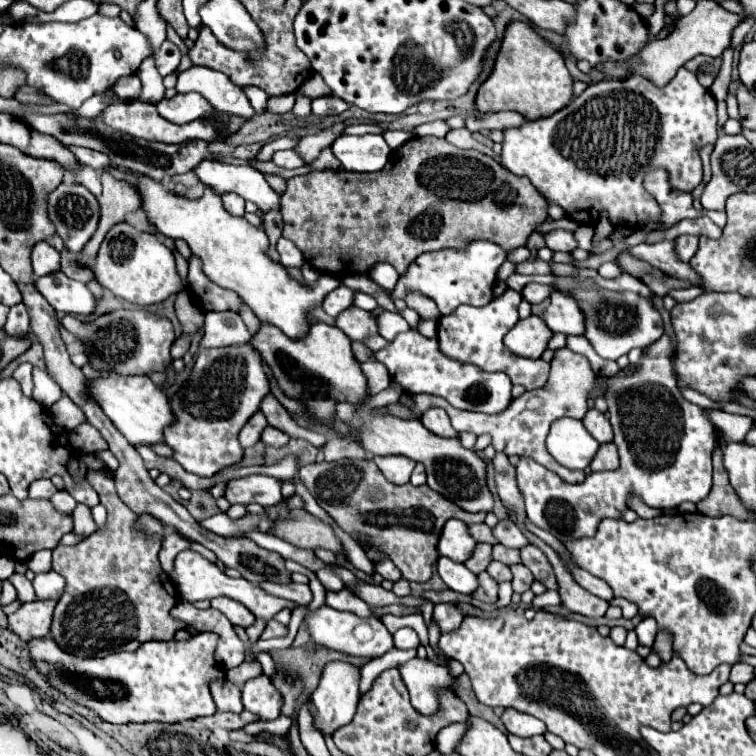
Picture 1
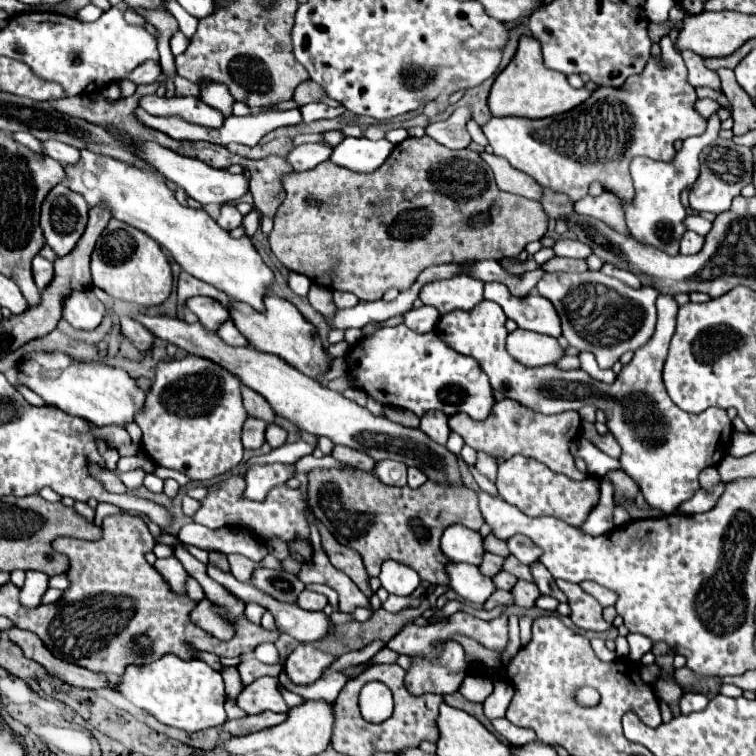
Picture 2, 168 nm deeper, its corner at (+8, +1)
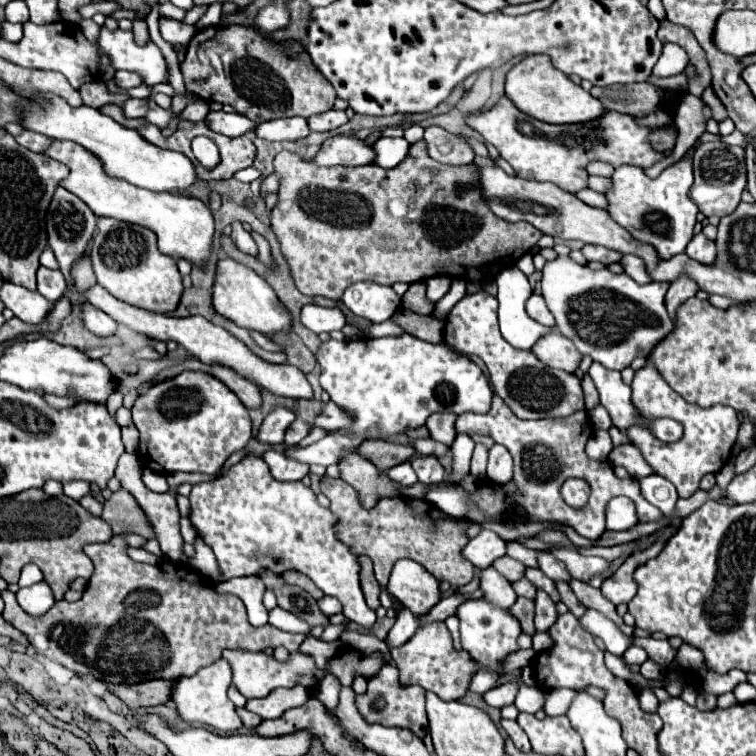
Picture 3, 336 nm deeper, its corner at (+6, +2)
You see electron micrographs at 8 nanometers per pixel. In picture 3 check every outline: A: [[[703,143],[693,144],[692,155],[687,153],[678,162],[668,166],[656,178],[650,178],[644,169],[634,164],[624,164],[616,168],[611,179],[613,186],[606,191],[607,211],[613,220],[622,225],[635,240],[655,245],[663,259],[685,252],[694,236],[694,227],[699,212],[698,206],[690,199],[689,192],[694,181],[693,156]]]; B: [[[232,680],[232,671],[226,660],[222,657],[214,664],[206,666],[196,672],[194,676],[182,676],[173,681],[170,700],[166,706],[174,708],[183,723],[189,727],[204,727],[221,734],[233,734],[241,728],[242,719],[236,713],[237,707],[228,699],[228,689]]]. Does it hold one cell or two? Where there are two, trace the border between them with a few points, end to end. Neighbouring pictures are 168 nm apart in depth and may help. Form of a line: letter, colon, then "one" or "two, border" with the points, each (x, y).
A: one
B: one

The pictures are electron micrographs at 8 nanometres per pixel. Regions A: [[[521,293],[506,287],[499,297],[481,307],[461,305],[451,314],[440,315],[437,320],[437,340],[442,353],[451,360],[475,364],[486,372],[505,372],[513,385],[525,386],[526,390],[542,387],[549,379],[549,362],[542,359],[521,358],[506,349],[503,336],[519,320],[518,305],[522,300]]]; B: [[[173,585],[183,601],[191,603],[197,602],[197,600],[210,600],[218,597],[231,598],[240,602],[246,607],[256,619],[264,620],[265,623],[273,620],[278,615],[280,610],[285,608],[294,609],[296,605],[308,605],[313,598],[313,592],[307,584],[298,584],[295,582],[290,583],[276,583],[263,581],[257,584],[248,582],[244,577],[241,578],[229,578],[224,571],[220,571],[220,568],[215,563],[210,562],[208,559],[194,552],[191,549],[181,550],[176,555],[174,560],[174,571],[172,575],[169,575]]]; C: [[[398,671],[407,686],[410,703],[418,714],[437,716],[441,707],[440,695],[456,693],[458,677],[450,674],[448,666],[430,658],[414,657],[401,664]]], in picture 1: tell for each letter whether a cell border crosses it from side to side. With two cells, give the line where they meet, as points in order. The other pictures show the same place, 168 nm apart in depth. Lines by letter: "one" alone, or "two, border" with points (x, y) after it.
A: one
B: two, border (256, 585), (267, 593), (282, 597), (295, 605)
C: one

